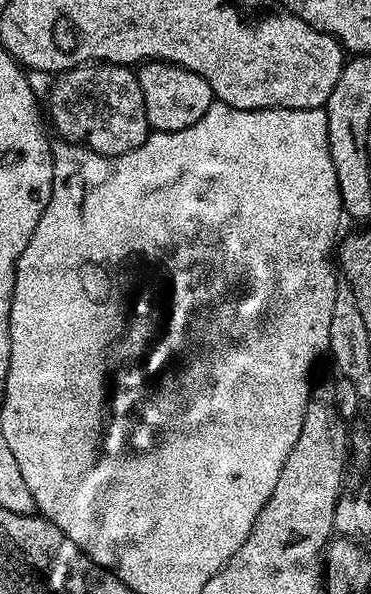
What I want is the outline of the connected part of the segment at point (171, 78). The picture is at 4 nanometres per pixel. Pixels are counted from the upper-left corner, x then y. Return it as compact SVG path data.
M150 60L139 65L136 77L144 95L149 129L158 132L186 130L186 126L194 126L194 122L198 122L214 102L212 87L206 78L164 60Z

